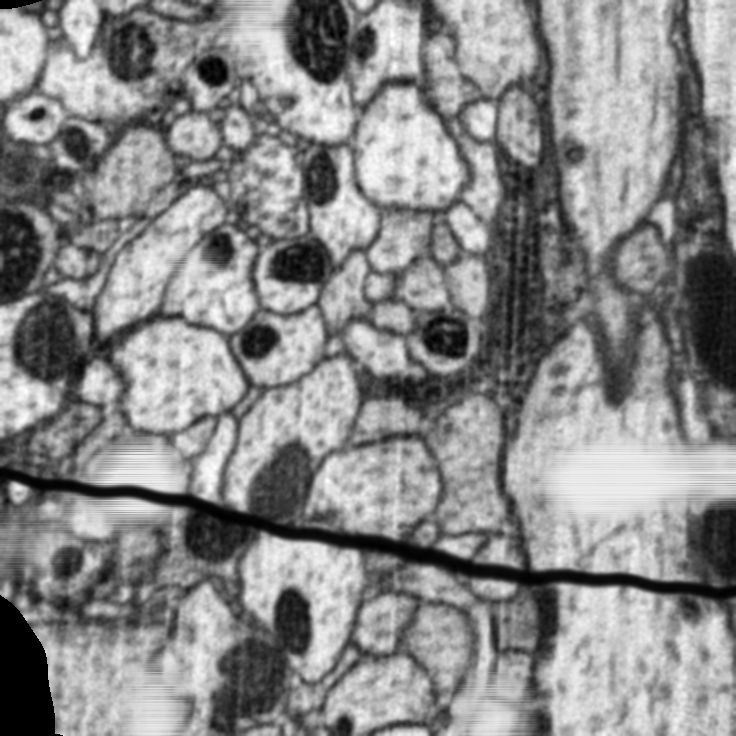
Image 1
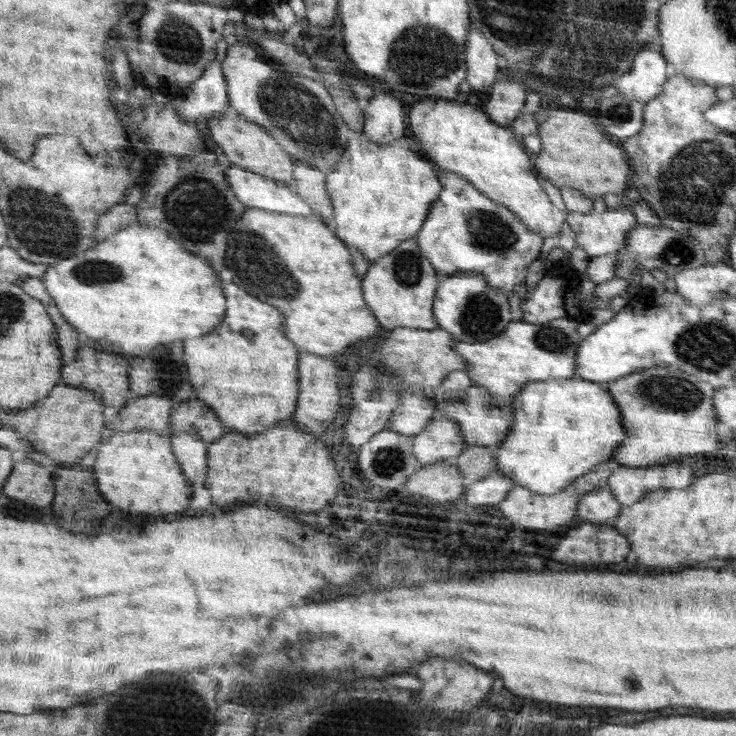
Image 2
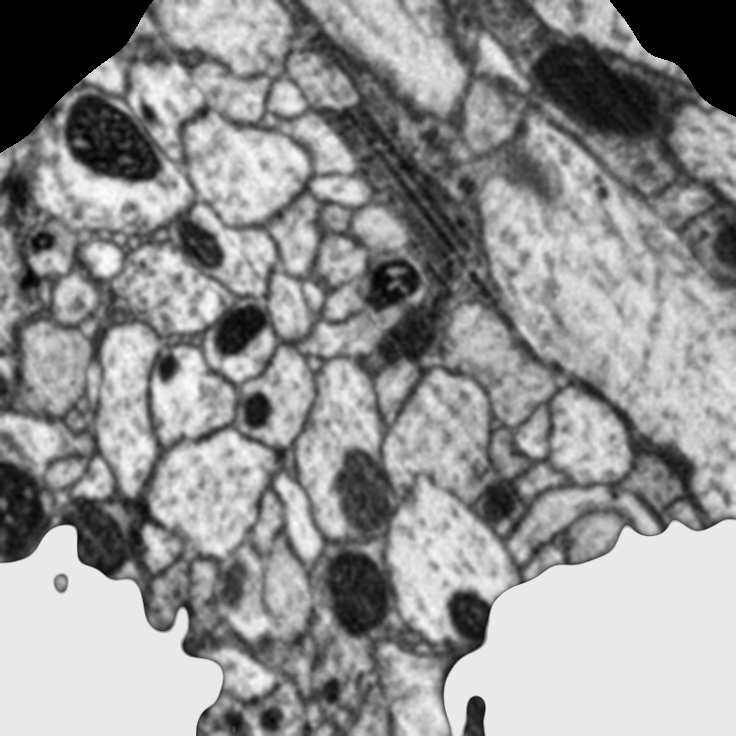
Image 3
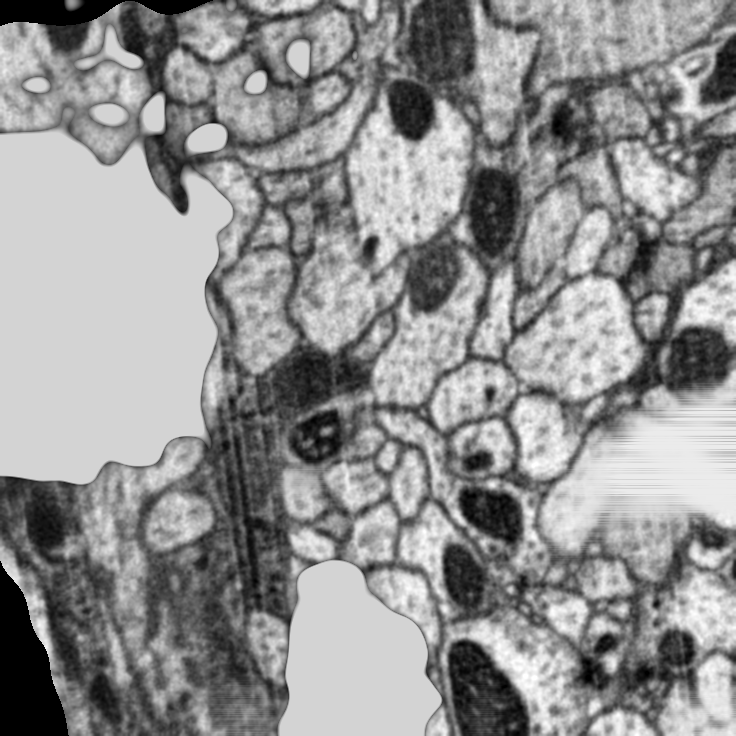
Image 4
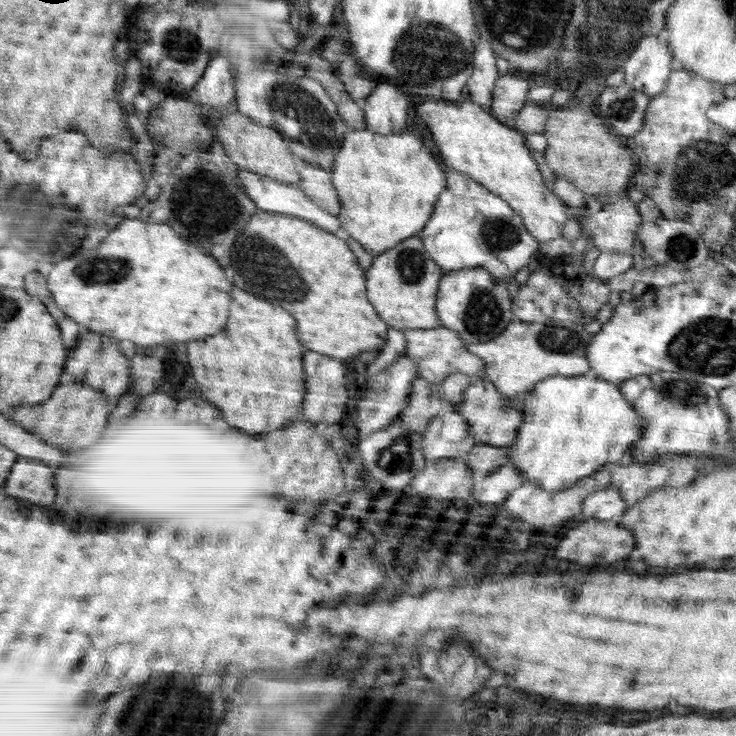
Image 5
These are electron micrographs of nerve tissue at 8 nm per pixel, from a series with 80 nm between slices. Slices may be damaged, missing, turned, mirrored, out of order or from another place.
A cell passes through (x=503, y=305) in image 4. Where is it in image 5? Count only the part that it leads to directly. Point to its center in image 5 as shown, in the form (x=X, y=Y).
(x=285, y=199)

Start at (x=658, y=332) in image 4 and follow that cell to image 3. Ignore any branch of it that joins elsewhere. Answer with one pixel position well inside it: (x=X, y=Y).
(x=163, y=547)

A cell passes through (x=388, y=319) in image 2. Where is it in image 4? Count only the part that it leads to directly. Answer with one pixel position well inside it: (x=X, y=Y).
(x=478, y=391)

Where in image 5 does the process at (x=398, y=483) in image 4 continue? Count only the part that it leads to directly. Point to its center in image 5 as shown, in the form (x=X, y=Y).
(x=440, y=353)

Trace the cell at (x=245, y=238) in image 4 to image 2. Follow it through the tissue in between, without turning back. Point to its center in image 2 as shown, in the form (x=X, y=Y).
(x=138, y=472)

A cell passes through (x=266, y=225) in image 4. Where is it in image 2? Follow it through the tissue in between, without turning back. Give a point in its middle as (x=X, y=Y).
(x=191, y=451)

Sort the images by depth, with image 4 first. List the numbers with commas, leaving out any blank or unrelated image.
4, 3, 1, 5, 2

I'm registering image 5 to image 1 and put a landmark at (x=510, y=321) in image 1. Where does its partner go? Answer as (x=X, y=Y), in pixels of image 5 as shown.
(x=413, y=516)

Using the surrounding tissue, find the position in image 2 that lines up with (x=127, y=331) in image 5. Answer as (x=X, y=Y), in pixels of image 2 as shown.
(x=127, y=331)

